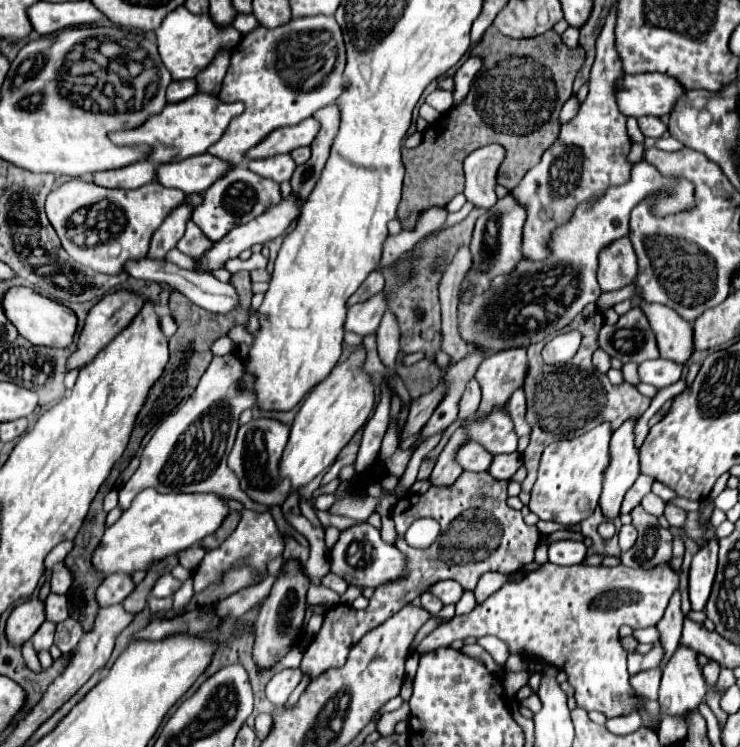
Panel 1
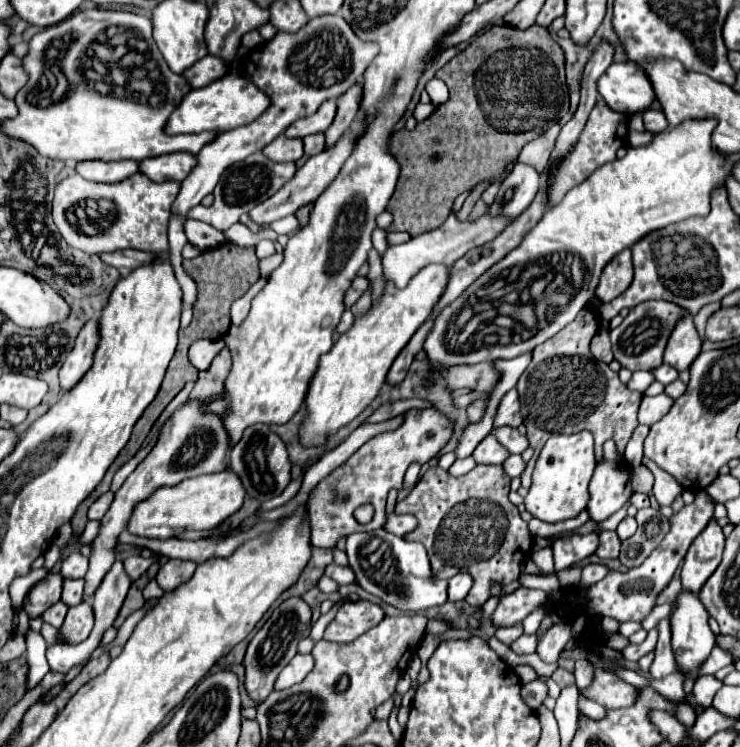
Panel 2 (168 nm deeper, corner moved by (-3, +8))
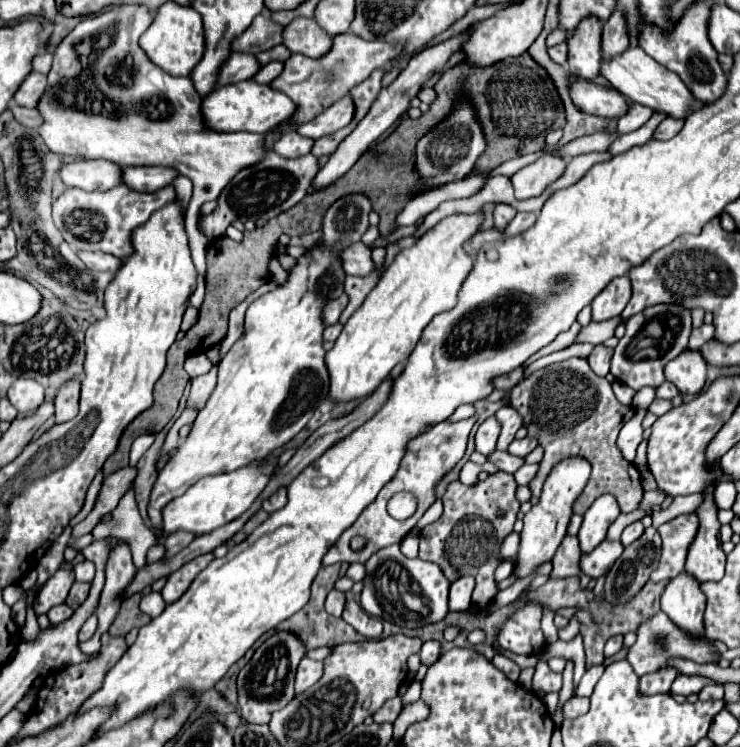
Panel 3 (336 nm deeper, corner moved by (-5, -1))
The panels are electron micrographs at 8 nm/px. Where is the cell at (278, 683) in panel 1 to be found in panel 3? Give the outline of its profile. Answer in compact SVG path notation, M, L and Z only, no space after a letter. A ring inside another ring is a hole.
M302 658L298 672L296 672L296 682L294 682L294 694L302 694L304 690L308 690L310 686L314 686L320 678L322 678L322 662L310 660L310 658Z

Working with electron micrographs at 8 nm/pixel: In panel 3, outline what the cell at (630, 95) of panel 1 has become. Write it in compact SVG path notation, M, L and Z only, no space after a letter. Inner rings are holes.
M578 80L574 84L568 82L568 86L572 102L588 114L600 118L622 118L630 108L630 102L616 88L588 80Z

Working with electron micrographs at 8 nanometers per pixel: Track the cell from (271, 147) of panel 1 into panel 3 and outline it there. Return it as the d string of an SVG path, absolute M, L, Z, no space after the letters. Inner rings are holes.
M350 96L342 98L342 100L334 102L330 108L326 108L312 122L302 124L298 128L298 134L312 138L312 140L318 140L322 136L330 136L330 134L338 132L340 128L348 126L352 120L352 114L354 114L354 104L350 102Z

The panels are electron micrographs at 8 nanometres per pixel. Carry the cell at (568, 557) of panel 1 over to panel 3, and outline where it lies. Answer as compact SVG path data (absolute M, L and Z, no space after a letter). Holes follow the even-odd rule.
M604 540L592 552L580 554L580 570L590 578L598 578L600 574L606 574L610 570L610 566L620 558L622 550L624 546L620 542Z

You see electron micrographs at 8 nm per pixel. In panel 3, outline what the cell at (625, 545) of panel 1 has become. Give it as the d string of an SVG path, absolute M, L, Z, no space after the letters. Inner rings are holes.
M634 522L634 524L630 524L630 526L624 528L620 542L622 542L624 546L628 546L628 544L632 544L634 540L638 540L638 538L642 536L642 532L644 532L644 526L642 526L640 522Z

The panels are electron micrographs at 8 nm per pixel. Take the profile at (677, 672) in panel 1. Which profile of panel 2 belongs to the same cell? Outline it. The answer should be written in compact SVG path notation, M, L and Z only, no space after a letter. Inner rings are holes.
M682 589L678 593L678 597L674 601L674 609L670 613L670 631L672 631L672 649L676 655L678 669L684 671L686 675L696 677L698 667L706 661L712 647L716 645L716 635L712 633L712 629L708 625L708 611L704 609L704 605L696 593L688 593L686 589Z

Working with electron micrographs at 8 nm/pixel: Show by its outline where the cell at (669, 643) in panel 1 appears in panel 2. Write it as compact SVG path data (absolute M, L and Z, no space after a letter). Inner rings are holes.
M662 619L658 623L658 631L660 631L660 637L658 637L658 645L656 645L656 657L650 665L650 673L656 679L662 679L676 671L676 657L670 647L670 621Z

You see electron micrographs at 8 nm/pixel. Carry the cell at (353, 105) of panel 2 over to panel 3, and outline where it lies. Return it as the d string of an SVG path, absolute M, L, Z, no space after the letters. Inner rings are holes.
M374 70L374 74L370 74L370 78L366 78L364 82L360 82L360 86L350 90L350 98L352 98L354 108L356 108L354 122L360 122L366 116L370 104L376 100L376 96L378 96L378 92L382 88L380 86L382 76L384 76L384 70Z

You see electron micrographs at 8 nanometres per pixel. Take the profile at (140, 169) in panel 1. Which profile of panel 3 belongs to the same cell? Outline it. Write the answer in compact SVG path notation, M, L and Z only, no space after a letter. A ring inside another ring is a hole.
M76 160L62 166L60 178L66 186L104 192L122 184L122 168L110 160Z

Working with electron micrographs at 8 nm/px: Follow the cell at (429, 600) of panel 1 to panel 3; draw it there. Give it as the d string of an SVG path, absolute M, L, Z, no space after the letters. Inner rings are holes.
M382 548L366 560L366 576L362 580L364 590L360 594L362 608L376 618L388 620L402 628L420 628L432 622L440 622L448 614L448 588L450 582L444 578L436 564L420 558L408 559L398 548Z

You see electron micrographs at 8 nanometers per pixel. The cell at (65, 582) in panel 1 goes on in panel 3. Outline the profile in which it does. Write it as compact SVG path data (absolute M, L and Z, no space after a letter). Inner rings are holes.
M88 560L76 564L74 566L74 578L76 578L76 582L92 582L92 578L94 578L94 564L88 562Z

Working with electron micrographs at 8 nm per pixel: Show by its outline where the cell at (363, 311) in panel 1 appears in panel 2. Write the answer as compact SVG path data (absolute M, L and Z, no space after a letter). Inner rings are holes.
M484 213L482 217L474 219L474 221L458 221L454 214L438 227L432 229L428 233L422 233L418 237L412 237L408 243L390 247L384 257L382 257L382 265L384 265L384 277L392 279L396 283L396 287L406 287L408 281L428 263L442 263L442 265L452 265L454 261L458 261L460 257L464 257L464 253L468 253L474 247L480 247L488 241L492 241L494 237L498 237L500 231L506 229L506 225L512 223L510 217L492 217L490 213Z

